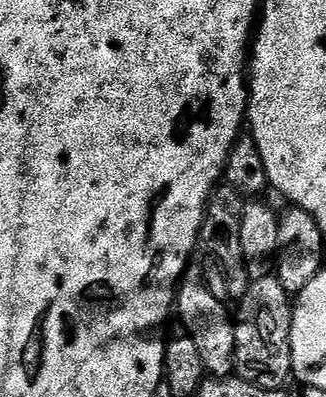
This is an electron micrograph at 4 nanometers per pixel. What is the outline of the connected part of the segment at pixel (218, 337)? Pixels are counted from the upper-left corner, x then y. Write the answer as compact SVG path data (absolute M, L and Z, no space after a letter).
M193 271L185 274L184 280L176 289L176 317L182 320L185 336L196 343L200 351L200 359L204 361L207 374L214 379L225 379L234 373L234 349L238 340L234 334L235 322L232 313L226 310L226 301L216 299L212 291L208 291L205 280L200 279Z

